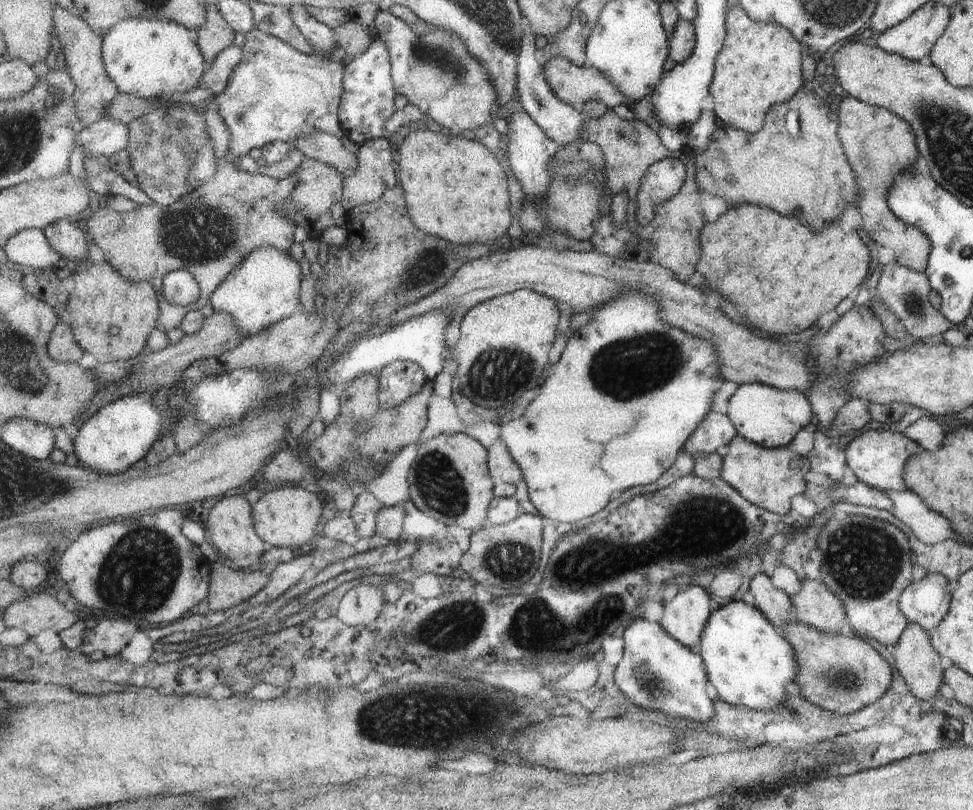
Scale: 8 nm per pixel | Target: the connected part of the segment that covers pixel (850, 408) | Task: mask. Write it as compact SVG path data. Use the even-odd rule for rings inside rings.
M844 398L831 426L828 427L828 433L835 436L847 436L863 428L869 421L869 412L863 402L859 402L859 399Z

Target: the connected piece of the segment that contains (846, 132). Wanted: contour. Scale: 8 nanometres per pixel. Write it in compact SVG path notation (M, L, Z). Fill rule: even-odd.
M849 96L839 101L835 111L837 138L857 182L856 207L863 222L862 234L875 245L889 248L897 264L913 272L923 273L930 250L929 239L923 231L897 218L887 206L887 190L893 182L893 176L911 174L911 166L919 156L909 124L889 110L865 104Z

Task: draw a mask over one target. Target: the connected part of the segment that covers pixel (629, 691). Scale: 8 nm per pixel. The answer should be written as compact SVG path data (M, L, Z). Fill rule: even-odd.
M640 617L621 631L625 639L623 660L616 666L616 686L629 696L632 706L663 712L673 720L695 728L713 718L713 704L705 692L706 667L696 650L679 642L658 622Z

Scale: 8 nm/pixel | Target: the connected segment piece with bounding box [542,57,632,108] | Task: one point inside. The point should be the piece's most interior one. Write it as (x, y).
(575, 85)

